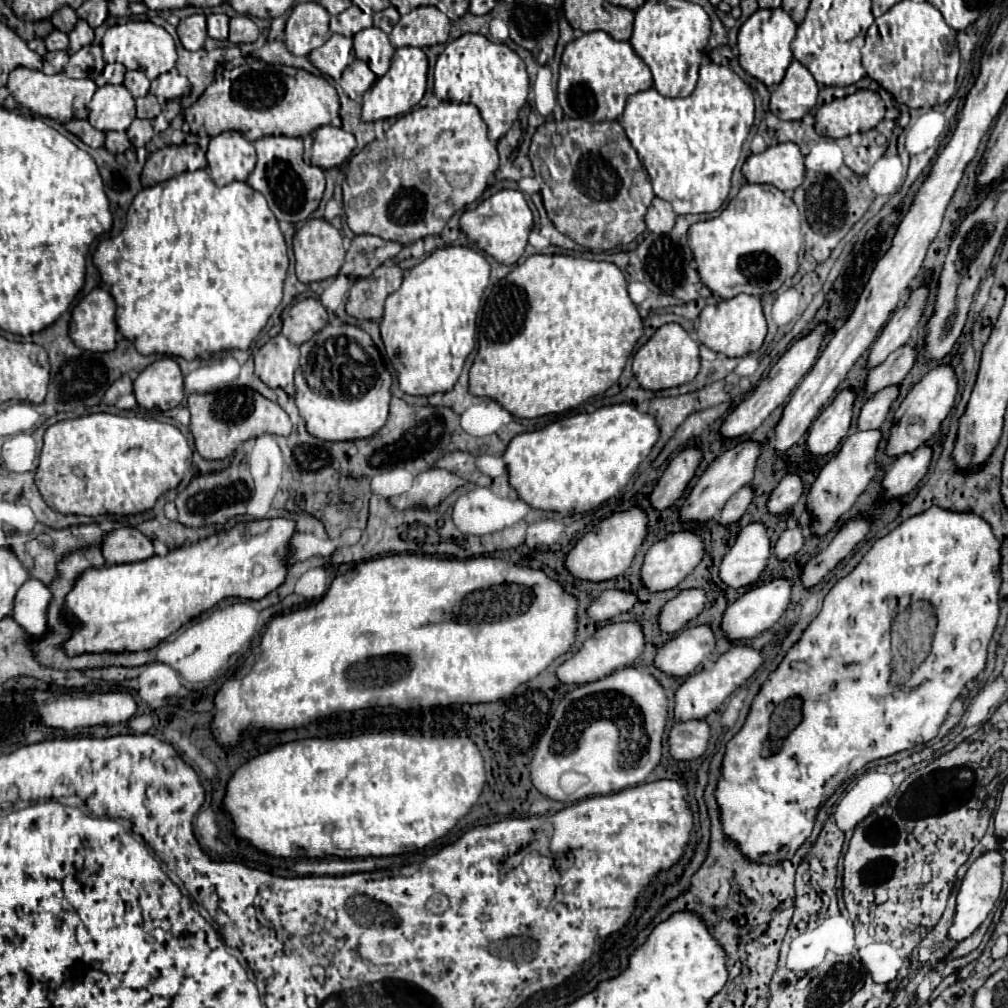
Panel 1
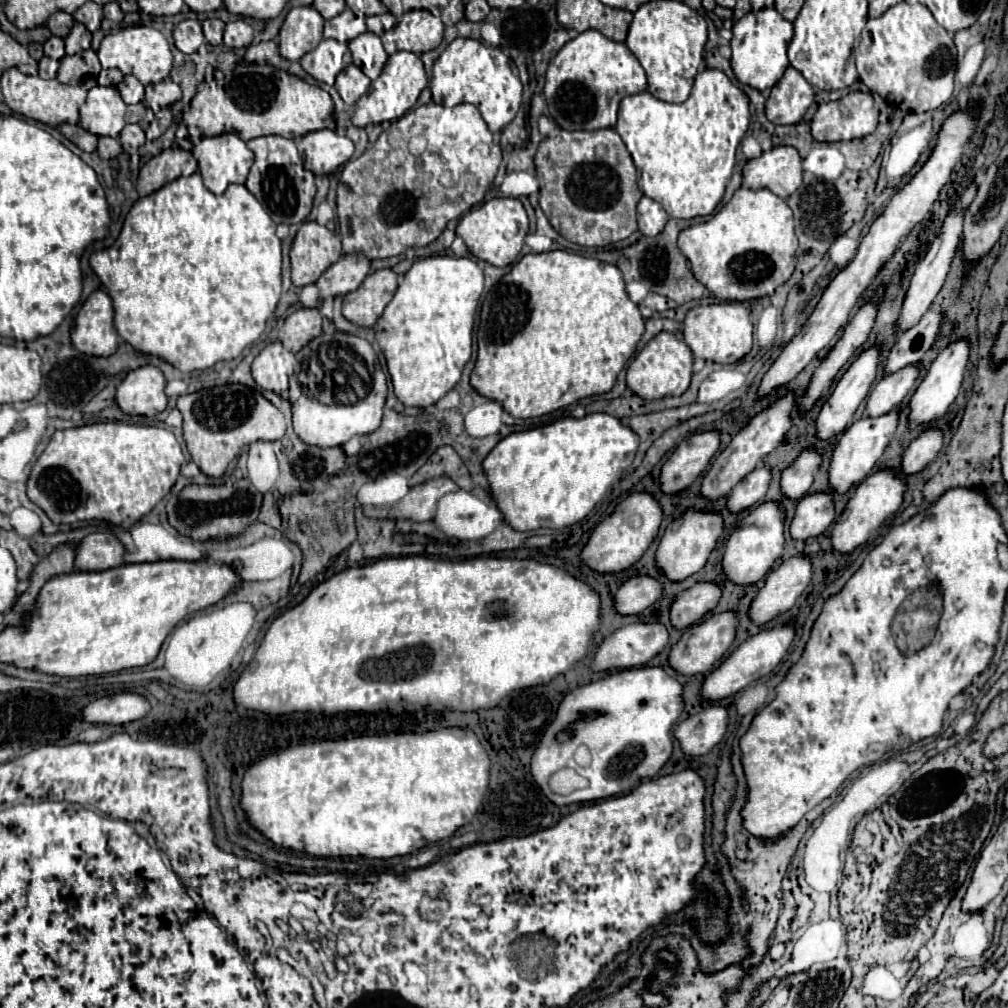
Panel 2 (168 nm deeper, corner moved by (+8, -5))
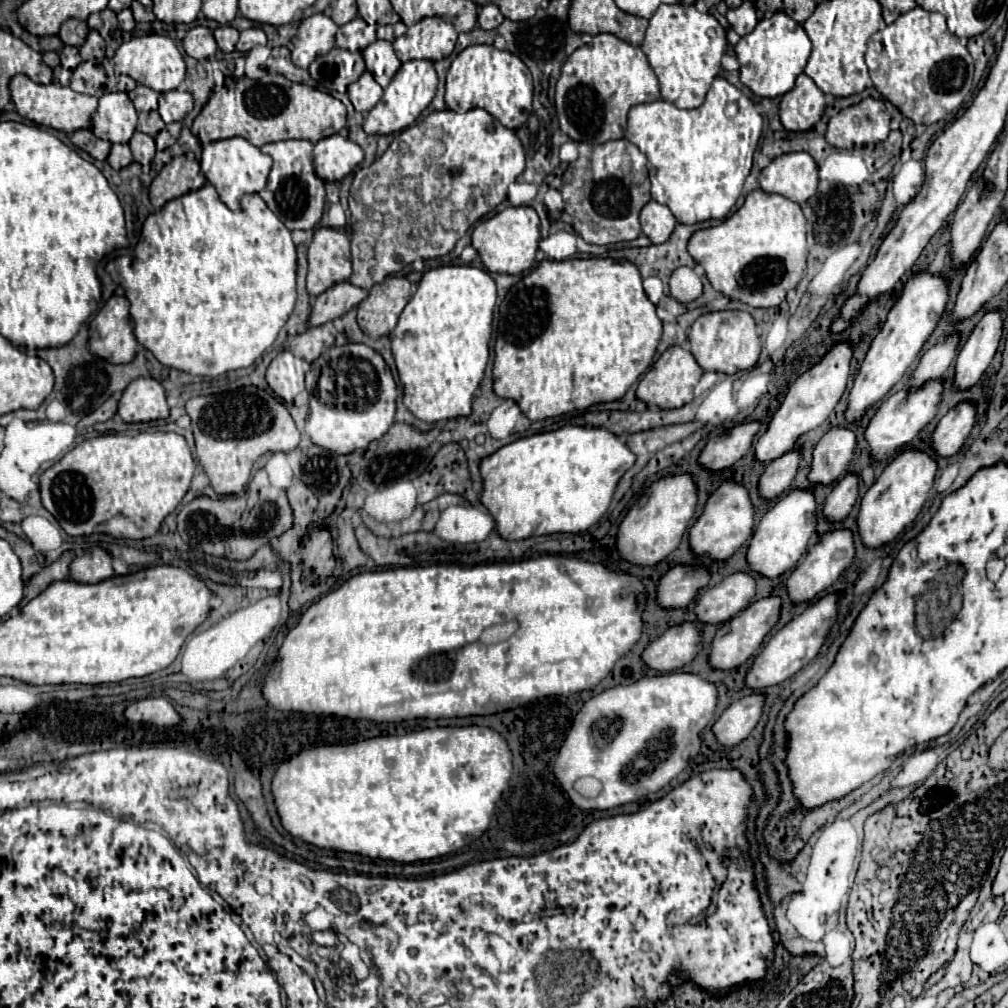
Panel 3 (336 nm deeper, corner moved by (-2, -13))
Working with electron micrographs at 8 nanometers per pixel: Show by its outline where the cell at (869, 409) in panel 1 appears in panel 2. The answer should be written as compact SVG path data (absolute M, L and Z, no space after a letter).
M909 364L893 374L887 374L871 392L867 402L869 416L883 416L893 410L911 392L919 378L921 364Z

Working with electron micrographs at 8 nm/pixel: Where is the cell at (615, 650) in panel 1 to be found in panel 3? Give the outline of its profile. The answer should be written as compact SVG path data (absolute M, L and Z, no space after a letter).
M685 622L665 630L659 638L649 642L641 654L641 660L659 672L671 672L689 664L699 650L699 630L695 624Z

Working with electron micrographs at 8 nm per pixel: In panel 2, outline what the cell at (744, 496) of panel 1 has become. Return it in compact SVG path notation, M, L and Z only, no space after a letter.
M757 466L753 472L749 472L733 490L731 490L731 496L729 496L729 502L727 502L727 508L731 512L741 512L757 502L763 500L767 488L769 488L769 482L771 482L771 468L763 466Z

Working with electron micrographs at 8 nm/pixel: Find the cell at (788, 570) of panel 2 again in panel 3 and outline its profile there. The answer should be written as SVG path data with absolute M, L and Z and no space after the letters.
M833 530L827 532L819 544L815 544L807 556L797 564L797 568L787 578L787 594L793 604L805 604L825 592L839 576L841 572L853 562L855 548L853 548L853 534L849 530Z

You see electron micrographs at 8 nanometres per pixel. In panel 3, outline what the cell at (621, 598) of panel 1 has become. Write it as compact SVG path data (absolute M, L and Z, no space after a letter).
M675 566L657 580L657 604L661 608L685 608L707 582L709 574L703 566Z

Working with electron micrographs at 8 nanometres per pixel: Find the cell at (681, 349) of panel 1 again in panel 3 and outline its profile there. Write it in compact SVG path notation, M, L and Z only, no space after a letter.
M681 346L667 348L659 360L649 368L649 372L639 380L637 386L637 398L645 404L655 404L659 408L681 408L693 400L695 386L699 378L703 376L703 368L697 364L693 354L689 350L683 350Z

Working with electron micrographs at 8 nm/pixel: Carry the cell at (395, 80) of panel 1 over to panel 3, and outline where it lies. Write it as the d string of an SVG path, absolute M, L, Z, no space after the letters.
M409 60L409 62L401 64L401 68L393 76L391 84L383 90L383 98L377 102L377 106L373 110L369 110L365 114L363 130L367 134L377 134L377 136L405 130L429 106L429 102L435 96L435 90L437 90L437 74L435 74L431 60Z

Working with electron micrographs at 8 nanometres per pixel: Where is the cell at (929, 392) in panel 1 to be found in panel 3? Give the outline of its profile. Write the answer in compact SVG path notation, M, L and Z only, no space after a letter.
M987 312L975 326L955 362L955 374L953 374L955 392L965 392L981 380L983 372L987 370L997 352L1001 328L1003 320L999 312Z

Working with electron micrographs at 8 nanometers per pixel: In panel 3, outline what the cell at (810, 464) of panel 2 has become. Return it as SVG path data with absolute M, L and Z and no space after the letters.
M831 428L815 446L809 470L811 484L831 484L839 480L851 460L855 434L849 428Z

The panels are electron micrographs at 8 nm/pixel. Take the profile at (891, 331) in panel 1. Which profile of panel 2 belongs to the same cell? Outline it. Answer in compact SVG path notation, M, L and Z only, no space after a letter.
M969 182L967 188L965 188L965 192L953 202L953 208L949 210L949 214L947 214L947 218L945 218L945 222L943 222L943 228L941 228L941 232L937 234L937 238L933 240L927 256L923 258L923 262L917 264L915 274L913 274L913 278L911 278L909 292L907 292L905 302L903 302L903 312L901 312L899 320L897 320L897 326L899 326L901 330L909 330L911 326L915 326L915 324L921 320L921 316L929 310L933 298L939 294L939 290L941 290L941 286L943 286L943 282L945 282L945 278L947 278L947 274L949 274L951 260L953 260L955 254L959 252L961 234L963 234L963 216L965 216L965 210L969 208L969 204L973 202L975 196L977 196L977 182Z

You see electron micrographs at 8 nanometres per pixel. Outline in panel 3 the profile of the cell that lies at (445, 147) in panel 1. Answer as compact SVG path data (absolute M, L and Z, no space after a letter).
M473 108L465 114L453 110L431 112L421 122L405 128L395 136L381 158L377 158L369 168L359 168L353 176L349 192L353 274L349 282L369 290L385 276L411 264L415 258L439 258L449 254L471 224L505 200L507 186L515 182L523 170L525 152L515 132L507 130L481 108Z

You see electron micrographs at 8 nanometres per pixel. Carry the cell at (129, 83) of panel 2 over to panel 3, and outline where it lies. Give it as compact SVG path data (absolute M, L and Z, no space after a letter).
M137 86L135 90L129 92L129 98L133 100L135 104L135 110L137 112L151 112L151 110L157 110L157 98L159 94L147 86Z

